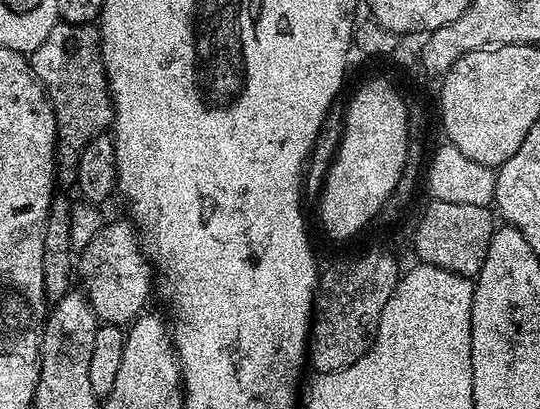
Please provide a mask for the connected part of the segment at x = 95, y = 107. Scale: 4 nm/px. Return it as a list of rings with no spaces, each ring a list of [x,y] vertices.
[[[59,21],[48,32],[44,44],[29,55],[30,68],[38,83],[46,90],[58,125],[58,145],[56,147],[56,178],[59,183],[73,187],[78,173],[78,161],[91,138],[109,131],[114,121],[114,102],[110,98],[110,85],[106,79],[106,69],[102,59],[102,40],[98,37],[97,25],[89,22]]]

